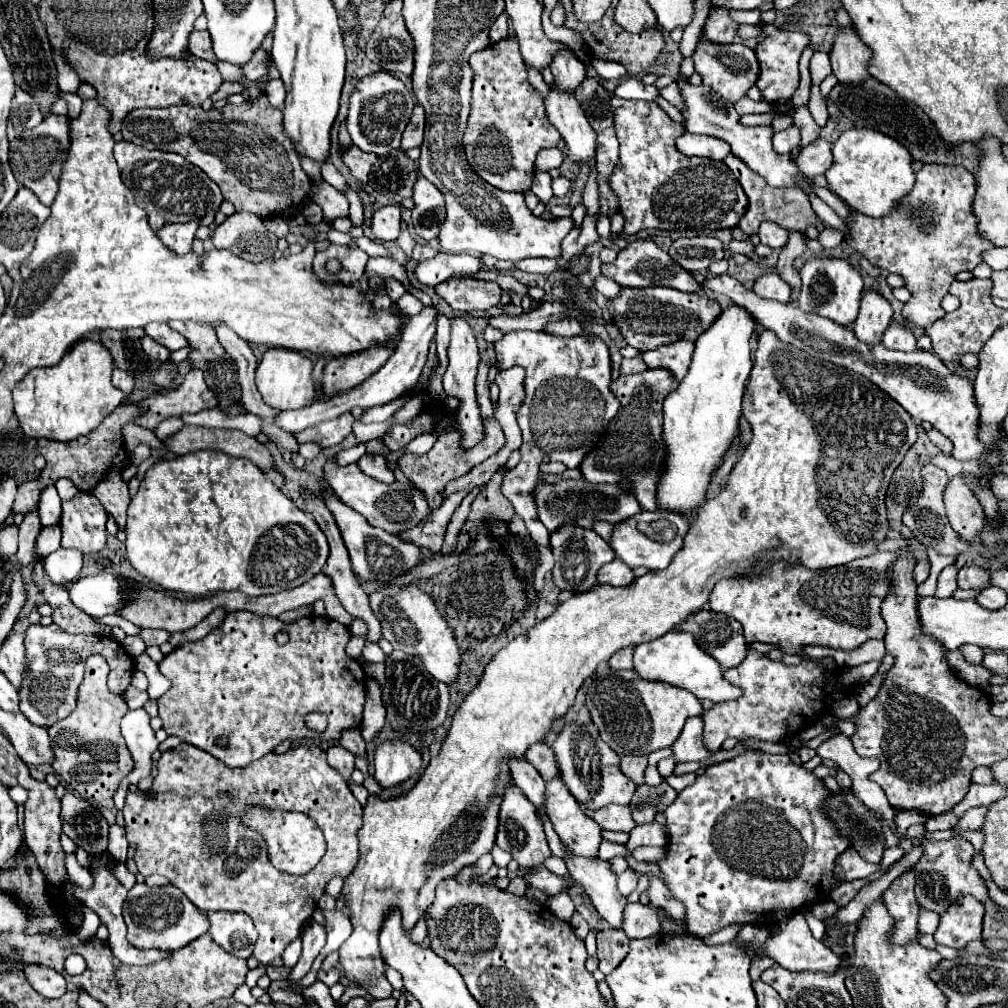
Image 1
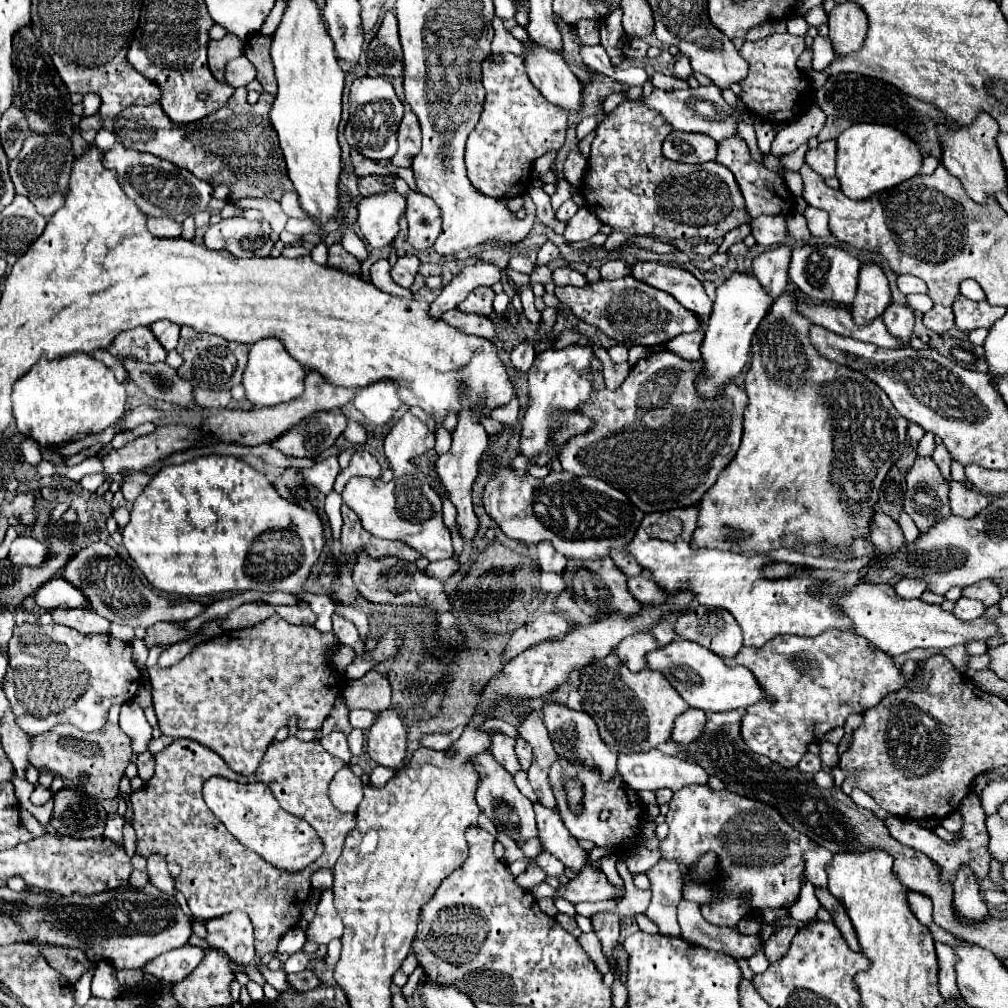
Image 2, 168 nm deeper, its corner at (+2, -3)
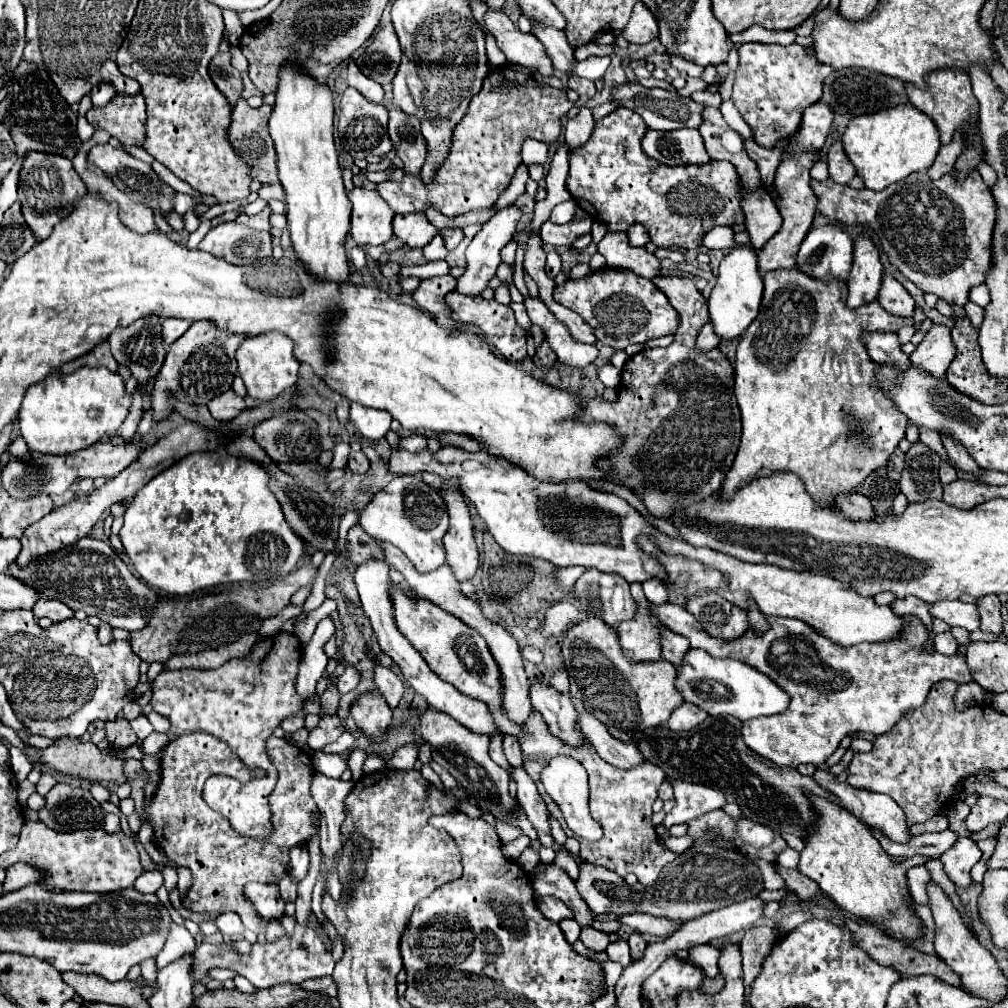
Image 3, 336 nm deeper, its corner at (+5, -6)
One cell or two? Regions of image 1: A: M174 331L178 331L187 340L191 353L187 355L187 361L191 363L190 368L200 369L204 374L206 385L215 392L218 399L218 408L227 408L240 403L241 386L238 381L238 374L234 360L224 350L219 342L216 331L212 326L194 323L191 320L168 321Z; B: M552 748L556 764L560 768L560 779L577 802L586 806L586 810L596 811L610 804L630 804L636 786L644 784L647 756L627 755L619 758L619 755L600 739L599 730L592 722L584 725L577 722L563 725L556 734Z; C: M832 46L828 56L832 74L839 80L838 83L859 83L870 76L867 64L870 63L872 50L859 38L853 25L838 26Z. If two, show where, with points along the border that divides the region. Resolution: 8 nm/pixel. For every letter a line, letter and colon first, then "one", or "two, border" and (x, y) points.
A: one
B: two, border (620, 758), (620, 770), (635, 786)
C: one

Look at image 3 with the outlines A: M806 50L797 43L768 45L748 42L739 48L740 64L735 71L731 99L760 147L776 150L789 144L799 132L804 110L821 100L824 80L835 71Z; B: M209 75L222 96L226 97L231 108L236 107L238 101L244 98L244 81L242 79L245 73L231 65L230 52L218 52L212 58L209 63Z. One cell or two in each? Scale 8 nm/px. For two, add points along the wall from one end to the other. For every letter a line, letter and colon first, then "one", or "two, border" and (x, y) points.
A: one
B: one

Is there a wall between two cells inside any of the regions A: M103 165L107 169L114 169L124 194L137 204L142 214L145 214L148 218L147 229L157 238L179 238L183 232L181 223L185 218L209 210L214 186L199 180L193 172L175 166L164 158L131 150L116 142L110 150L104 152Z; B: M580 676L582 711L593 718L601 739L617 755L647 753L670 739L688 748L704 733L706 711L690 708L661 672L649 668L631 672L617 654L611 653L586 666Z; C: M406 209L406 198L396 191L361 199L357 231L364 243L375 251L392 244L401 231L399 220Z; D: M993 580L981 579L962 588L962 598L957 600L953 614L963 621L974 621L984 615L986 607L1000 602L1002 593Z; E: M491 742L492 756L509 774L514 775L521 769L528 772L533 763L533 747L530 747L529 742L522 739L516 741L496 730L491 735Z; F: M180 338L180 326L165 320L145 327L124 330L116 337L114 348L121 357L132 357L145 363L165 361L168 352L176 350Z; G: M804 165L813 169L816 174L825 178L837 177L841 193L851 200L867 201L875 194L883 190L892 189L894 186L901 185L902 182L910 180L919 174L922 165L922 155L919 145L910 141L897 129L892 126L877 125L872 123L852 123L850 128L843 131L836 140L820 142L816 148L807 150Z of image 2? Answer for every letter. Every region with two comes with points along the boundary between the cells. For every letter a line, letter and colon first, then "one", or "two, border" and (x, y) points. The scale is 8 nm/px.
A: two, border (148, 218), (170, 217), (180, 223)
B: two, border (690, 709), (684, 711), (674, 721), (671, 738)
C: one
D: two, border (962, 597), (979, 599), (986, 606)
E: two, border (516, 741), (514, 752), (521, 768)
F: two, border (148, 326), (153, 336), (167, 352)
G: two, border (836, 140), (835, 158), (835, 176)

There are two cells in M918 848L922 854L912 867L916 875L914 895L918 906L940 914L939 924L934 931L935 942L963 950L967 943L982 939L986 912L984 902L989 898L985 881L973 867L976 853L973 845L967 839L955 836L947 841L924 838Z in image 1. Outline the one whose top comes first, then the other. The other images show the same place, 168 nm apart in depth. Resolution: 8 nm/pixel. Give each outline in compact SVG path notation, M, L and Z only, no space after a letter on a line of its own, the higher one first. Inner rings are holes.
M960 836L947 841L924 838L918 848L922 854L917 863L914 863L912 871L916 875L914 895L920 908L941 914L947 910L950 902L956 901L959 896L971 895L980 903L984 903L989 898L985 881L973 867L973 857L976 852L967 839Z
M959 896L940 914L939 924L934 931L935 942L963 950L967 943L982 939L985 912L985 904L975 897Z

